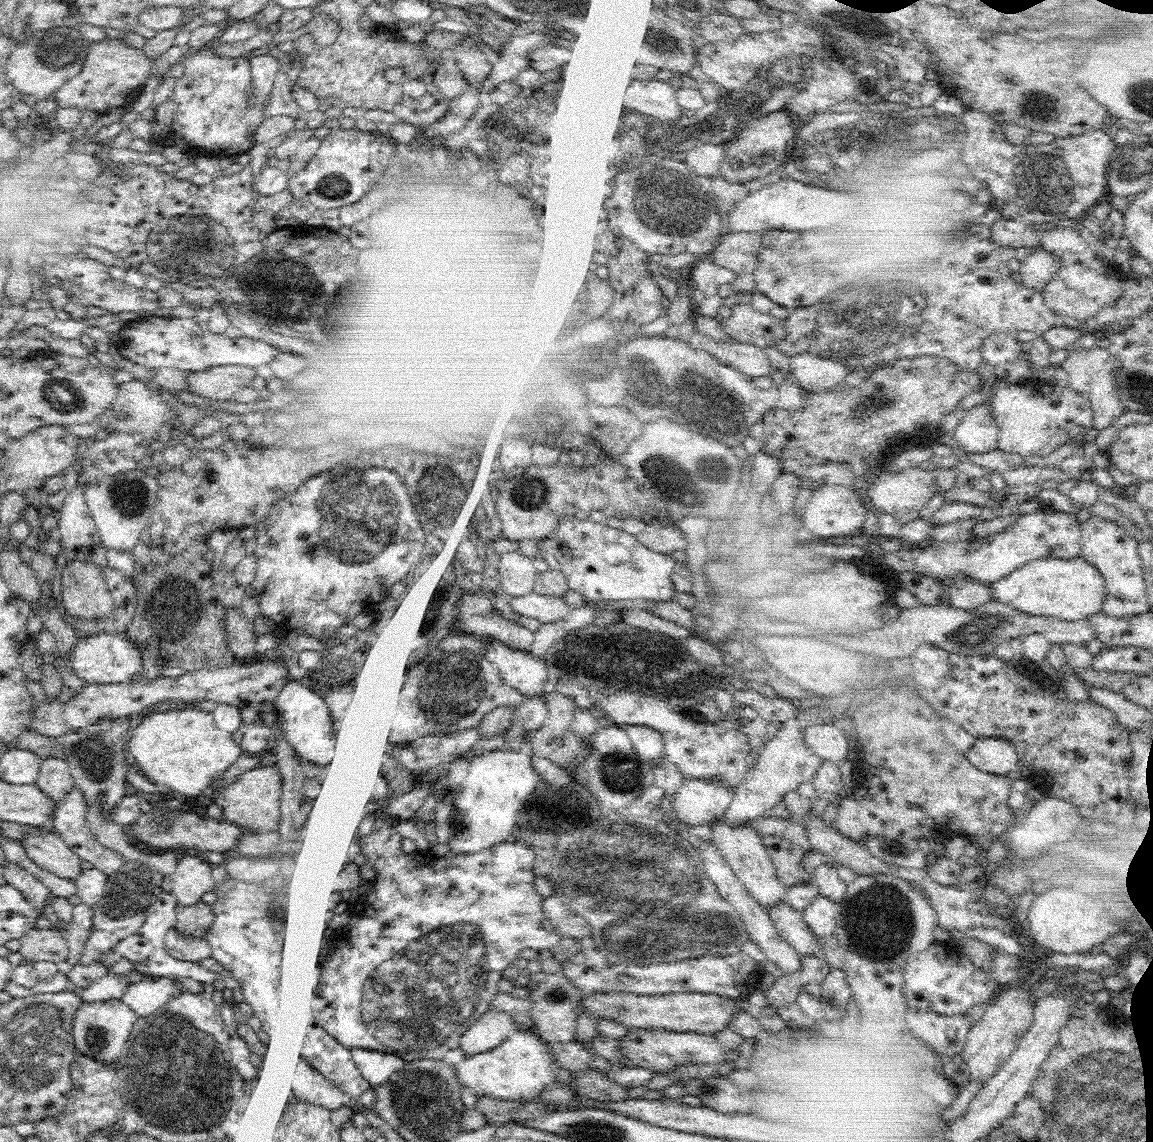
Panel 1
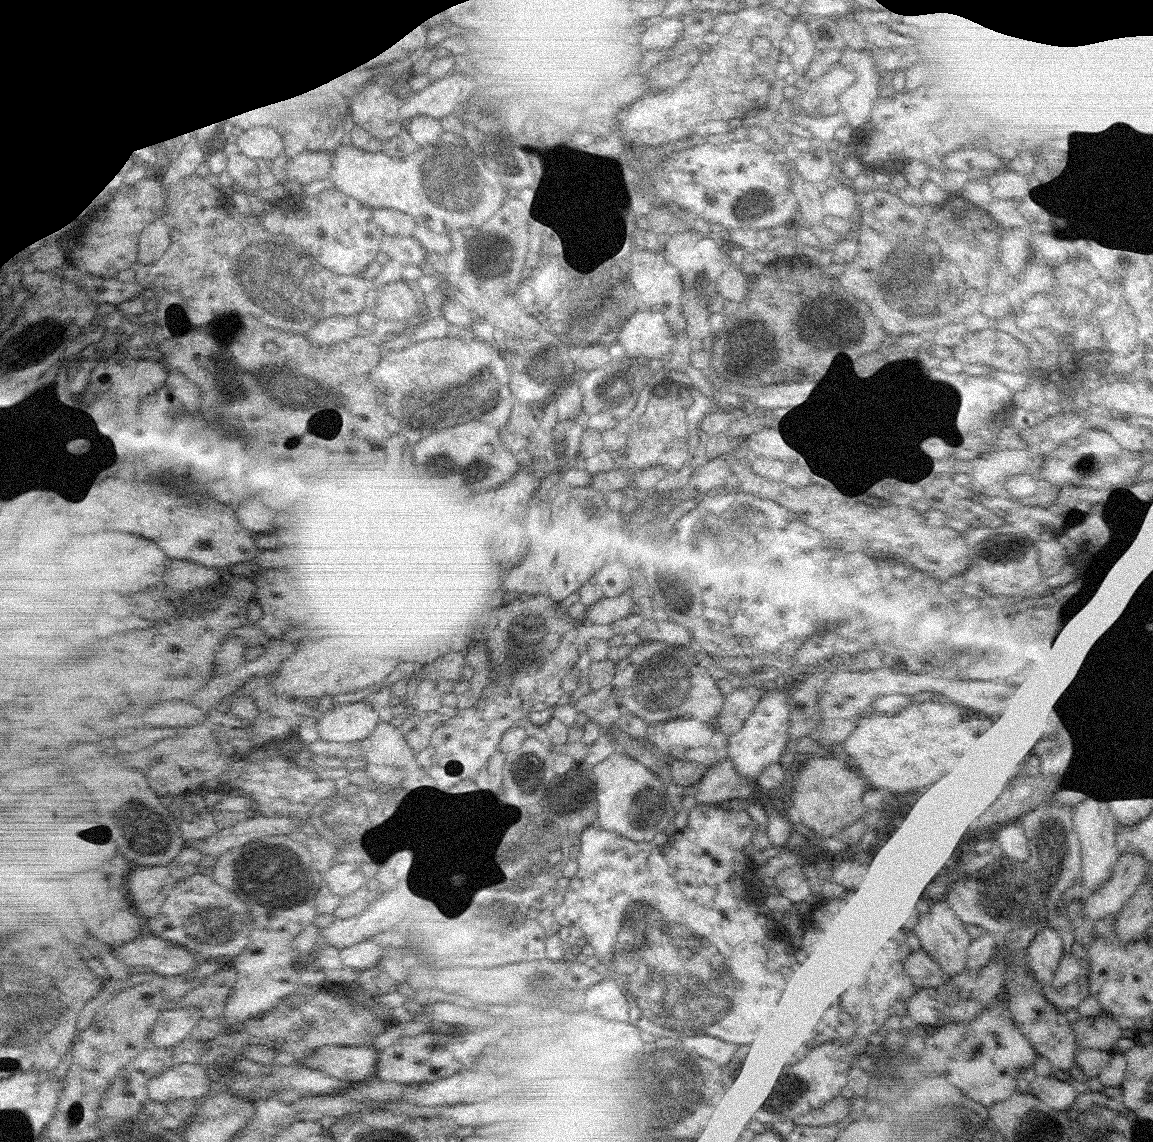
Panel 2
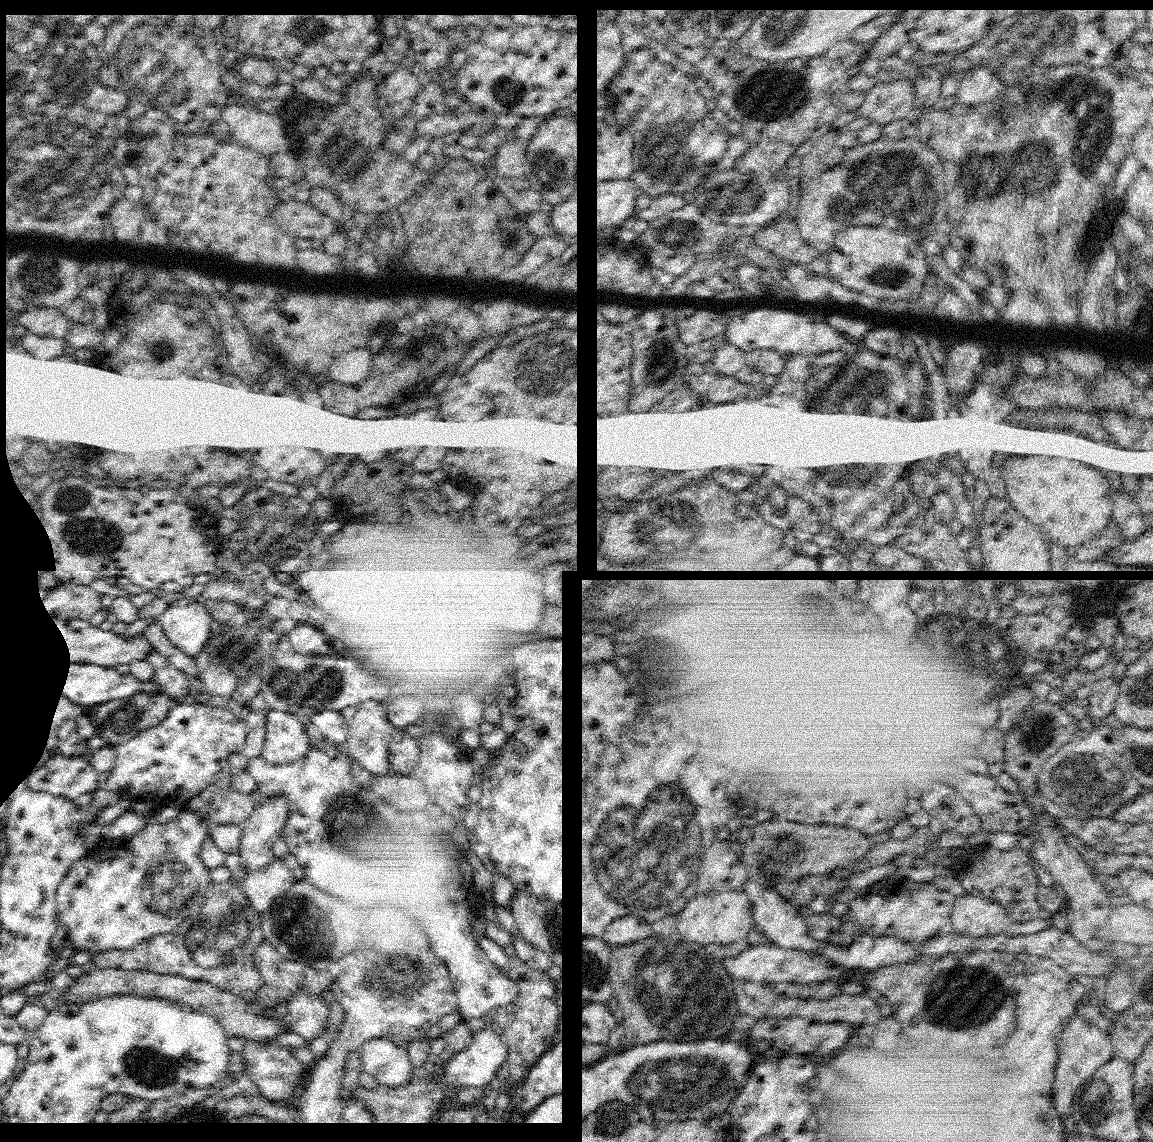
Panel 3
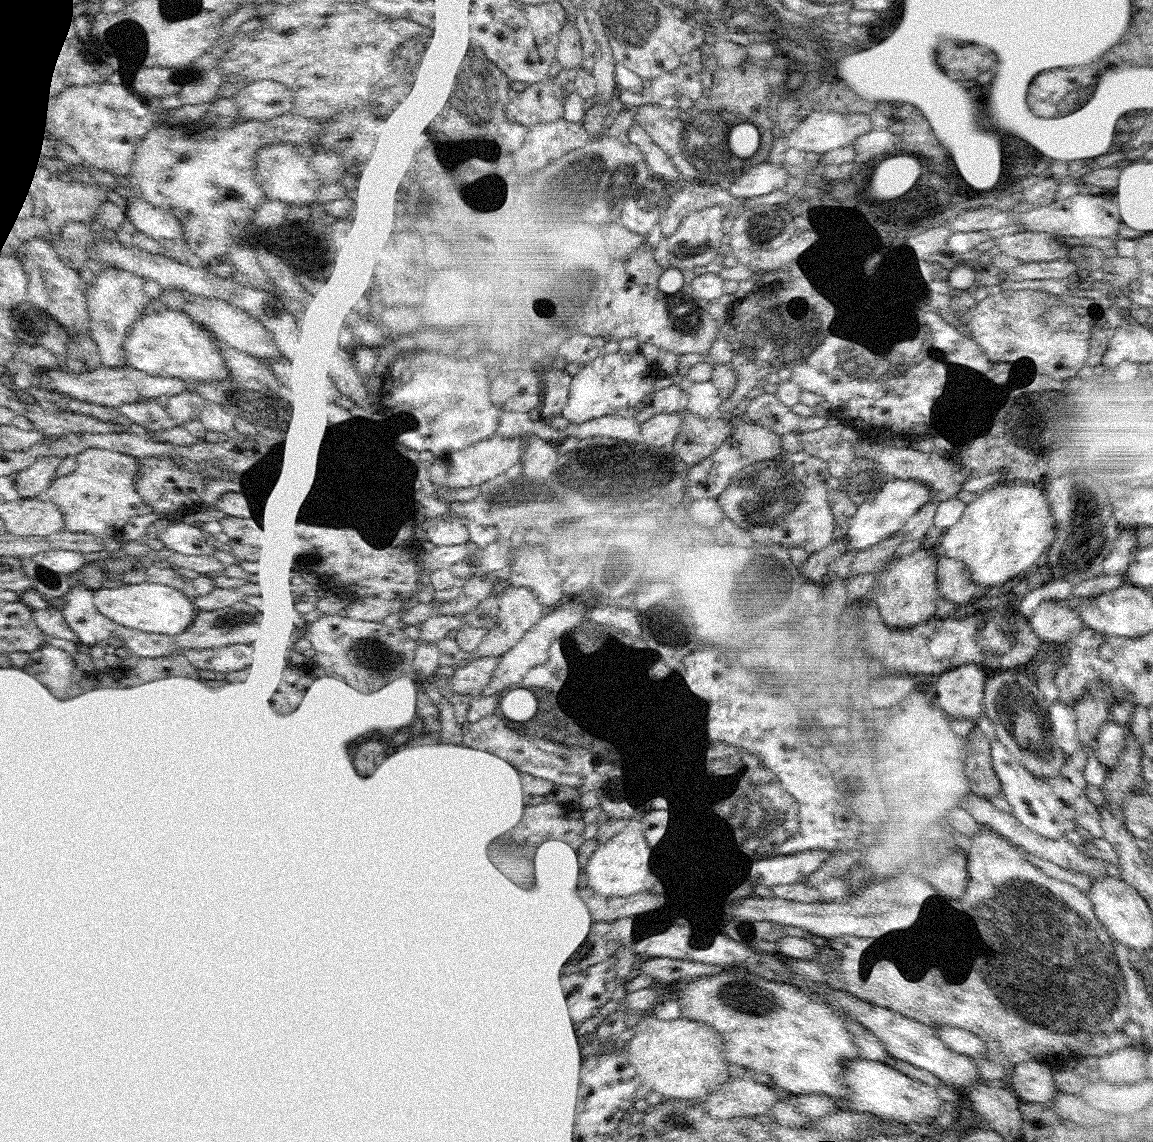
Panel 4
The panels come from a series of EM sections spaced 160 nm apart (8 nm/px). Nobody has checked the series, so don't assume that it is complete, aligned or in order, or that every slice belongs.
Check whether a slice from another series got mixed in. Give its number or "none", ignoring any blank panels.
none

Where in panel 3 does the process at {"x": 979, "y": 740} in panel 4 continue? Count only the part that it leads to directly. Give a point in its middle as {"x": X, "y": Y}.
{"x": 404, "y": 752}

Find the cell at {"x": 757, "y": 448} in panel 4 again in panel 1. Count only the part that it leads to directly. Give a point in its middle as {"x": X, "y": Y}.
{"x": 528, "y": 673}

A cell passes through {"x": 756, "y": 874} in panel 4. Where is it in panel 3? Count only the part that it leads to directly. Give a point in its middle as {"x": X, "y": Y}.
{"x": 626, "y": 928}

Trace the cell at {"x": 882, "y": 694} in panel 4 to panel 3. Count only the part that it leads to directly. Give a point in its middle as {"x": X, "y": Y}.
{"x": 406, "y": 710}

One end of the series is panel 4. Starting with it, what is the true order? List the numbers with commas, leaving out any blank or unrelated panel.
4, 1, 2, 3

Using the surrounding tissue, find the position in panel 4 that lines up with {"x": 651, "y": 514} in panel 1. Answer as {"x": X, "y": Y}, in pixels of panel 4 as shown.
{"x": 593, "y": 326}

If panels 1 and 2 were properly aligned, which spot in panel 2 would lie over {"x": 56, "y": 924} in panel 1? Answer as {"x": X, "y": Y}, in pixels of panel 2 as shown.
{"x": 1084, "y": 1006}

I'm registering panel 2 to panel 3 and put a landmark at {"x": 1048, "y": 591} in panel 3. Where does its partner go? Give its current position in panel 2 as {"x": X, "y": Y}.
{"x": 285, "y": 749}

